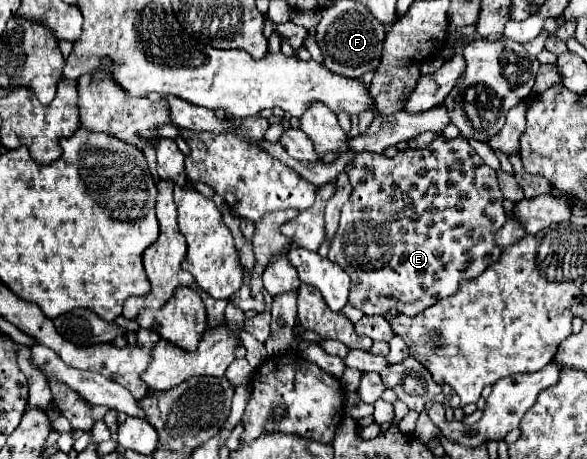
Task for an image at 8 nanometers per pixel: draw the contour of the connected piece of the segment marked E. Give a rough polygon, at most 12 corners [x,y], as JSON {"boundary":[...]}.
{"boundary":[[461,137],[357,153],[329,261],[365,315],[415,317],[503,249]]}

